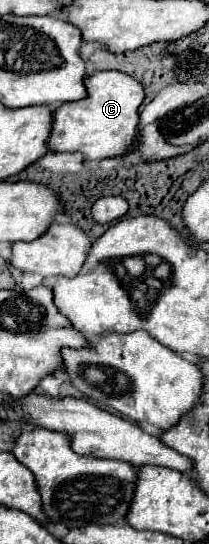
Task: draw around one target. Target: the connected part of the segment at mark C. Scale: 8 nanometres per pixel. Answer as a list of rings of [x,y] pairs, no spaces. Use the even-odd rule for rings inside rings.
[[[100,71],[86,77],[88,97],[64,103],[54,111],[54,129],[50,135],[52,151],[78,151],[88,161],[106,157],[124,157],[136,149],[138,139],[138,107],[144,101],[142,85],[120,71]]]

